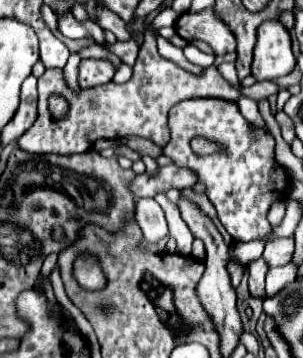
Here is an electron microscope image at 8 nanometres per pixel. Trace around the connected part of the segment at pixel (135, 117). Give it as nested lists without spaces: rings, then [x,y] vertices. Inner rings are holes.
[[[148,29],[146,39],[140,47],[136,65],[134,65],[134,75],[130,77],[128,83],[118,85],[118,83],[104,83],[88,89],[70,89],[64,71],[62,69],[46,69],[44,75],[38,79],[38,119],[28,129],[20,141],[18,147],[30,153],[60,153],[60,155],[70,155],[70,153],[84,153],[88,151],[94,141],[100,137],[106,139],[122,139],[122,137],[144,137],[154,141],[156,145],[164,147],[168,143],[170,131],[168,131],[168,111],[172,105],[190,99],[190,97],[220,97],[228,101],[238,101],[240,93],[260,101],[262,97],[270,97],[278,93],[278,85],[272,81],[257,82],[252,87],[242,87],[236,89],[230,85],[218,71],[216,67],[204,69],[200,75],[194,75],[180,65],[176,65],[170,59],[164,59],[158,49],[156,49],[156,39],[158,31]],[[50,93],[64,93],[64,97],[72,97],[72,111],[64,121],[52,121],[48,113],[48,97]]]

